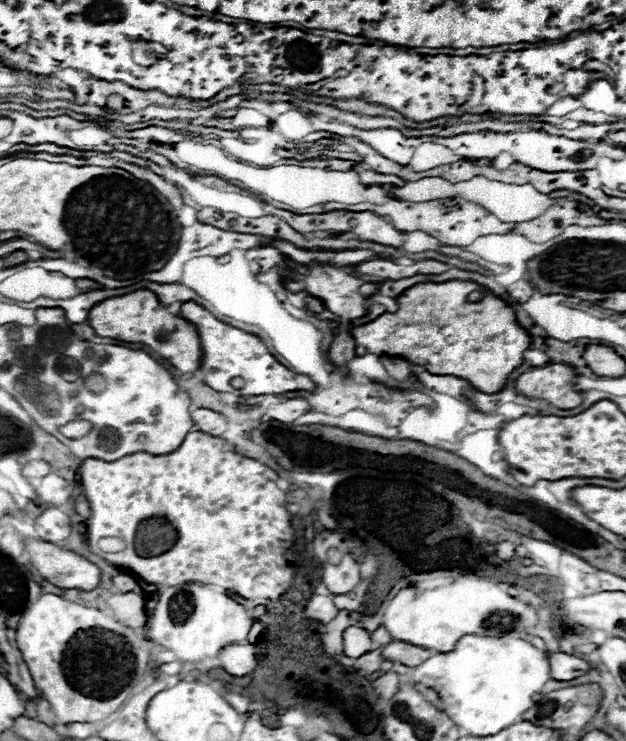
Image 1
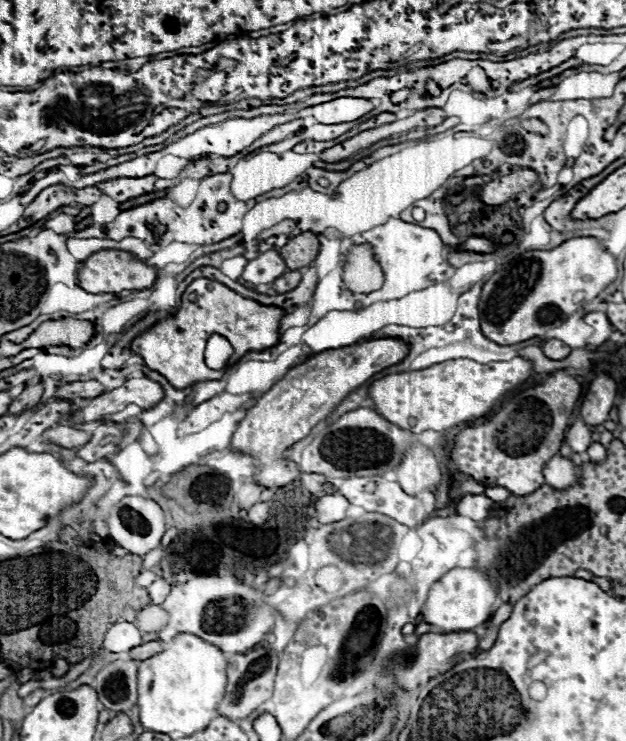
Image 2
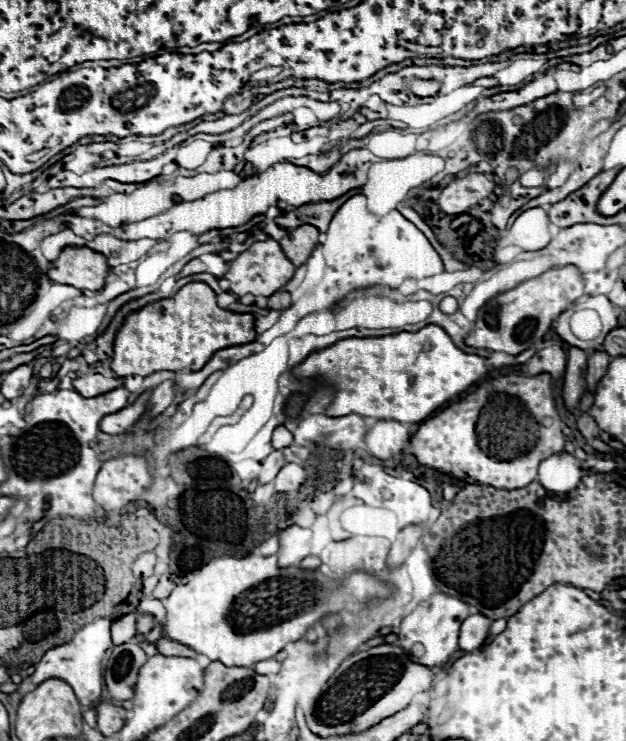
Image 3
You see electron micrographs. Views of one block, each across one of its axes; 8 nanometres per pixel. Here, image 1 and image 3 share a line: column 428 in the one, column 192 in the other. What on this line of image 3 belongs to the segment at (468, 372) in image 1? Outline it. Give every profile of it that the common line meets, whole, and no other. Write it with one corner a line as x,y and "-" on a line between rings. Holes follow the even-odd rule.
190,282
172,298
164,298
130,314
116,334
112,370
124,376
150,376
160,370
198,372
214,352
256,340
254,314
238,314
218,306
216,292
204,282

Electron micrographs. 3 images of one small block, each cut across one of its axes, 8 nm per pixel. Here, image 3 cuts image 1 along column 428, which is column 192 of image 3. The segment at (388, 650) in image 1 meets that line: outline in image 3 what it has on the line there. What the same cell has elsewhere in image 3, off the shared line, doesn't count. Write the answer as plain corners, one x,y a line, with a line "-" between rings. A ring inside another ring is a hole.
160,638
156,642
156,648
158,648
158,654
164,654
164,656
190,656
190,658
196,658
198,654
192,652
188,646
182,646
182,644
176,644
168,638

